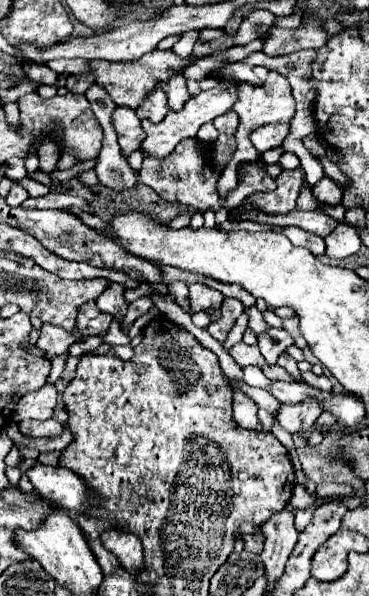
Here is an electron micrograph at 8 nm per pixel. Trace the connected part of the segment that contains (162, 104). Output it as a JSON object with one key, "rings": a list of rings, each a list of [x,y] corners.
{"rings":[[[154,87],[146,95],[146,101],[142,101],[142,105],[136,109],[136,115],[140,119],[150,119],[156,123],[156,117],[164,117],[166,113],[166,101],[166,93],[160,87]]]}

